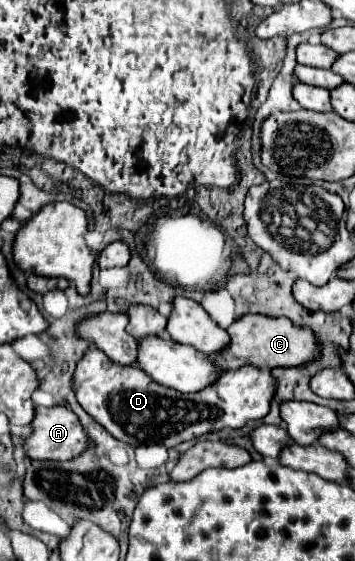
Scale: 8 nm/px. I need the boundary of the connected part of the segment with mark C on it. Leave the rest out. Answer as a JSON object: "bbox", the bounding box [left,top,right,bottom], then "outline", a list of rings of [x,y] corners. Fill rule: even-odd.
{"bbox":[213,315,321,371],"outline":[[[245,315],[239,321],[235,321],[229,329],[231,345],[225,349],[225,353],[217,353],[213,357],[215,365],[221,371],[237,369],[243,365],[255,365],[261,369],[273,369],[273,367],[299,367],[305,363],[313,363],[321,357],[321,345],[317,341],[317,335],[309,327],[297,327],[289,319],[281,317],[267,317],[267,315]]]}

